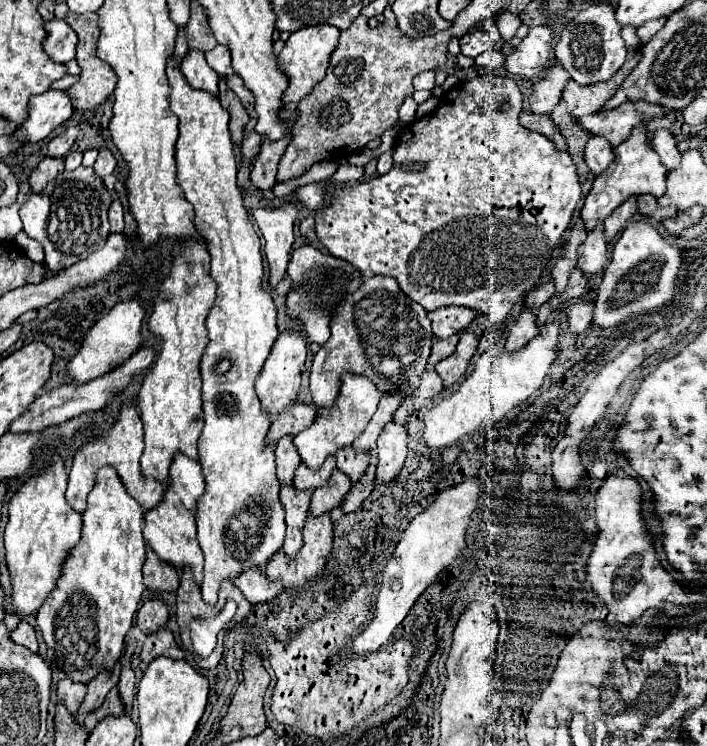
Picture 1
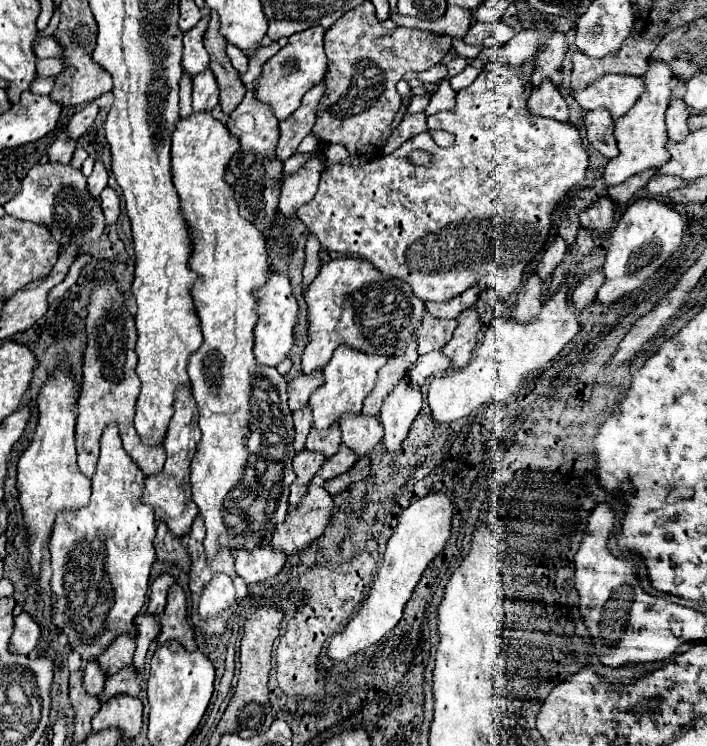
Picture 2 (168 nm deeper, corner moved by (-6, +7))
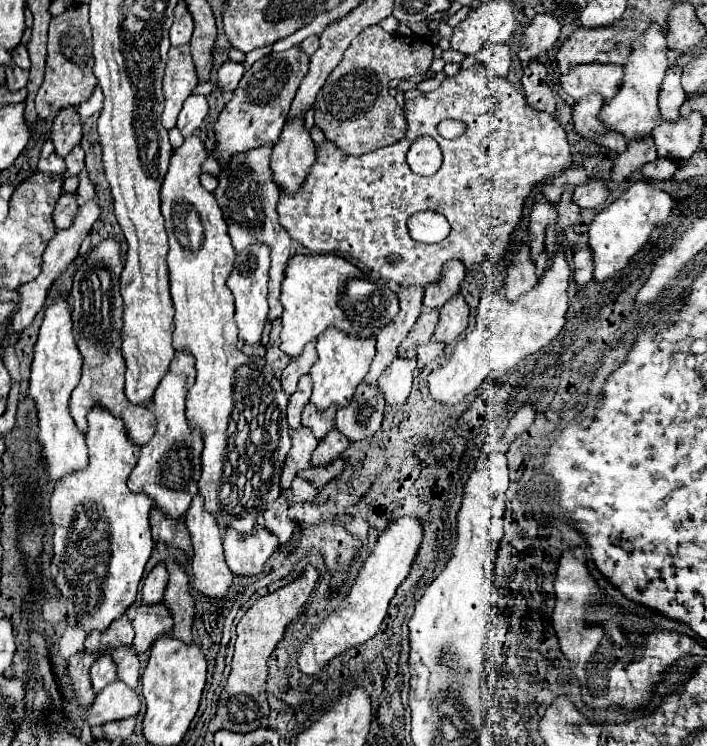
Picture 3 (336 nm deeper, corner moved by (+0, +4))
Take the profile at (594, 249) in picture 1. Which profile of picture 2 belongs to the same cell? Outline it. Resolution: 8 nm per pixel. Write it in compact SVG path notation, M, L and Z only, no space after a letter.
M600 196L596 204L580 214L580 226L592 230L598 238L604 238L604 234L608 234L614 224L614 212L614 202L608 196Z

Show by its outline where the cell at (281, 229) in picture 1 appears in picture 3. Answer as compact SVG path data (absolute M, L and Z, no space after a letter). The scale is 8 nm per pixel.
M302 115L288 119L284 123L278 145L272 147L270 155L270 169L278 187L286 193L298 191L298 187L310 173L314 159L314 141L304 127Z

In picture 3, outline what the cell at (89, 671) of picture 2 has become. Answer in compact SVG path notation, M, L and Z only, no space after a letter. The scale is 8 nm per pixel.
M106 653L92 667L92 685L94 685L94 691L96 693L102 691L102 687L106 687L108 683L112 683L114 679L116 679L116 663Z

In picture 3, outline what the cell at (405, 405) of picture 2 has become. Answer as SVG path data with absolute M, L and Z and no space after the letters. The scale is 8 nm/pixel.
M396 357L378 377L378 387L382 389L386 403L390 407L402 405L412 389L412 371L416 369L416 359Z

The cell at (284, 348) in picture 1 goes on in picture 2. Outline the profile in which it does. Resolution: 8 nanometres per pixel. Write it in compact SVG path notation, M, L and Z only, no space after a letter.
M270 272L270 280L260 292L260 324L256 324L256 344L254 344L254 356L260 366L272 366L276 368L286 358L290 358L290 350L296 344L296 324L298 324L298 304L292 294L292 286L286 274Z

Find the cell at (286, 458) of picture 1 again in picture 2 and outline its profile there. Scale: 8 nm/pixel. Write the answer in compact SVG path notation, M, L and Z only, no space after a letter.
M302 408L300 412L294 414L294 430L296 430L296 438L294 438L294 450L296 454L304 448L304 442L306 442L306 436L312 428L312 414L310 414L310 408Z

